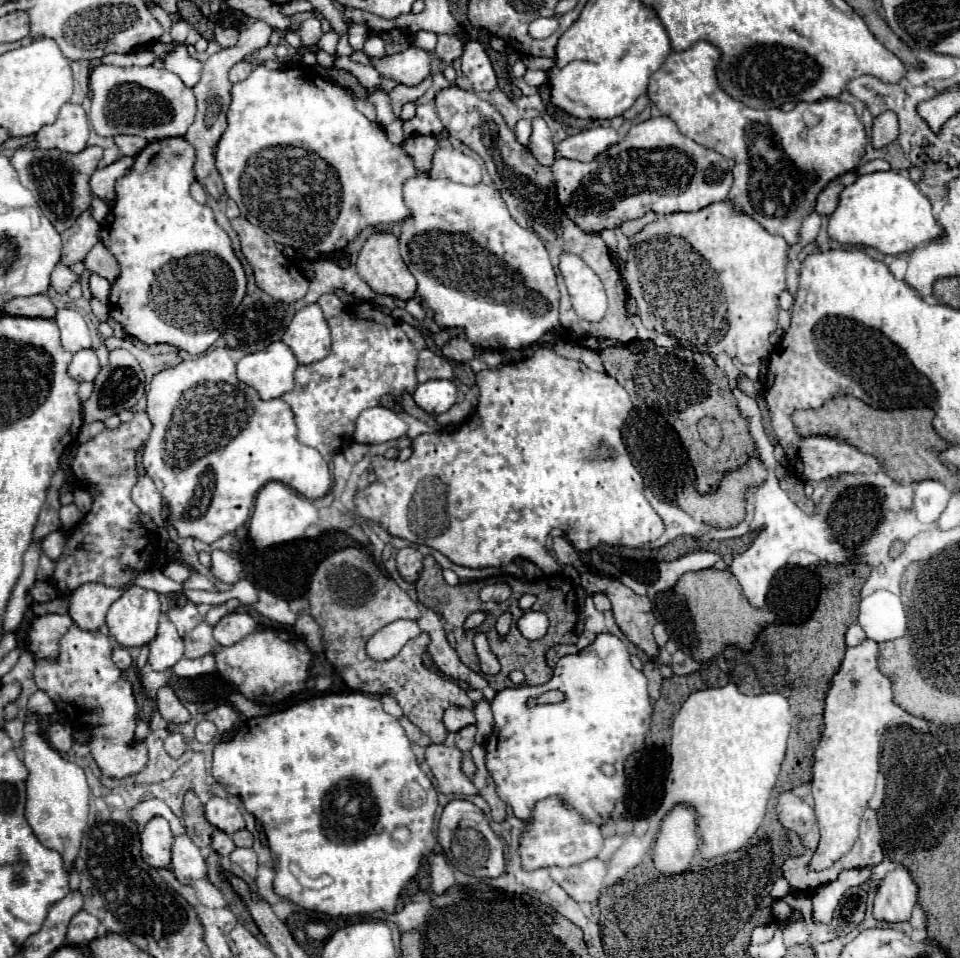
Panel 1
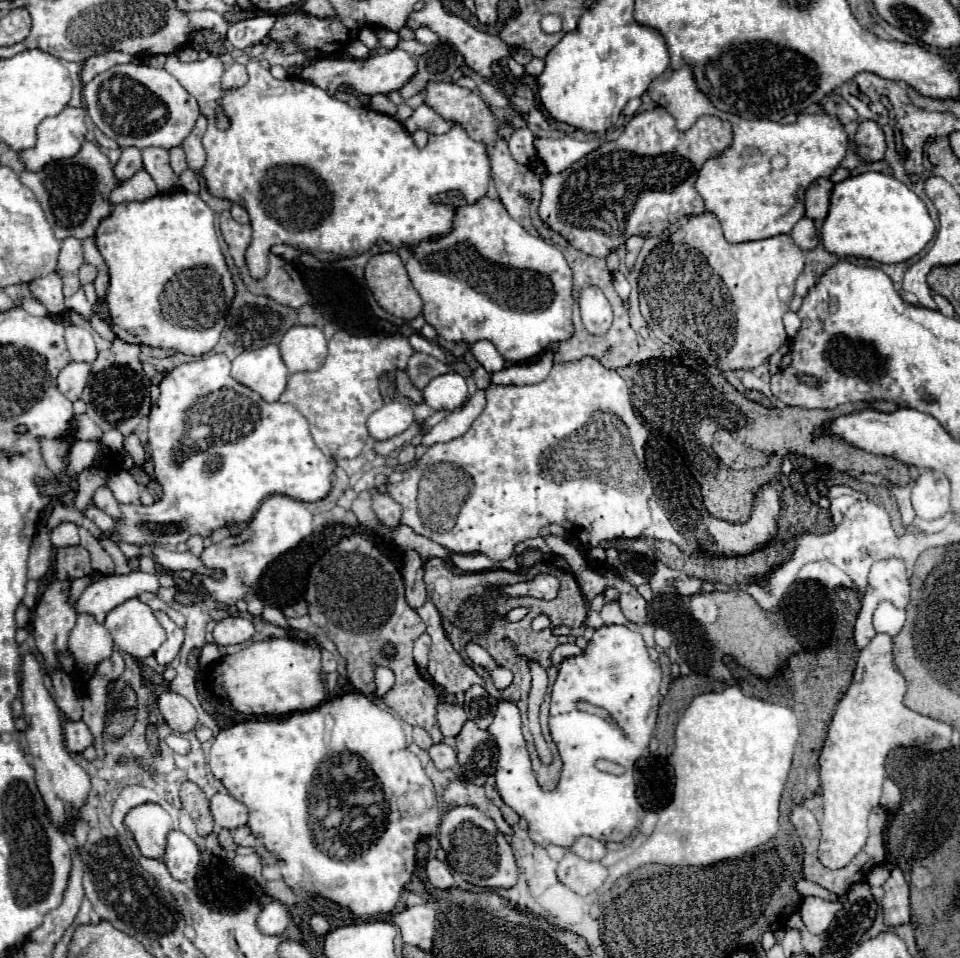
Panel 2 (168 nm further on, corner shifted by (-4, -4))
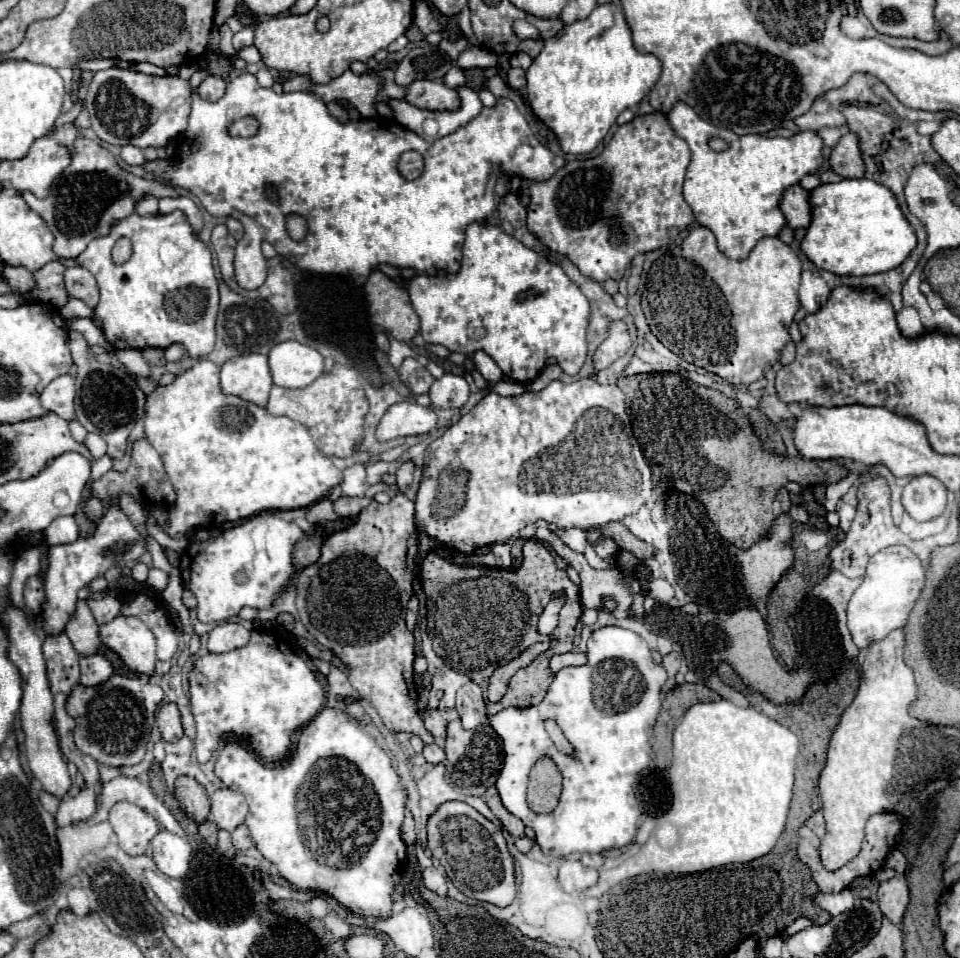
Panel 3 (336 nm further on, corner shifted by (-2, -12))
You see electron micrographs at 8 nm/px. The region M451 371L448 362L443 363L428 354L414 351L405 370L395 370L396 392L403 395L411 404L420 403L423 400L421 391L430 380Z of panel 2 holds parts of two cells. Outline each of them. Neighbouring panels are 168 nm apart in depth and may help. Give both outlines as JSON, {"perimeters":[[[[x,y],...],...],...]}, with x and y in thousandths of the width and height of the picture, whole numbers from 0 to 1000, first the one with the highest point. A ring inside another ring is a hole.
{"perimeters":[[[[433,366],[425,375],[425,381],[422,384],[422,388],[425,390],[430,403],[438,408],[454,392],[470,387],[467,378],[458,378],[450,372],[446,372],[446,370],[439,370]]],[[[411,386],[411,403],[413,409],[420,412],[422,418],[428,422],[440,420],[441,410],[438,407],[434,407],[432,403],[430,403],[422,386]]]]}

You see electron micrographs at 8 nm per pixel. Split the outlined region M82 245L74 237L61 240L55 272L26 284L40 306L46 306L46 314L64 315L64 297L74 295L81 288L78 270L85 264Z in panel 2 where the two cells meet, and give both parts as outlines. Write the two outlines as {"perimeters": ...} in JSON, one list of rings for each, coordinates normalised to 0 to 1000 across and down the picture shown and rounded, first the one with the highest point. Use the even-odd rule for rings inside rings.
{"perimeters":[[[[77,247],[64,251],[57,284],[65,291],[66,308],[68,310],[77,308],[84,301],[81,282],[85,276],[89,276],[85,256],[86,253]]],[[[54,284],[27,296],[42,319],[48,319],[48,328],[65,330],[68,327],[66,295],[63,287]]]]}

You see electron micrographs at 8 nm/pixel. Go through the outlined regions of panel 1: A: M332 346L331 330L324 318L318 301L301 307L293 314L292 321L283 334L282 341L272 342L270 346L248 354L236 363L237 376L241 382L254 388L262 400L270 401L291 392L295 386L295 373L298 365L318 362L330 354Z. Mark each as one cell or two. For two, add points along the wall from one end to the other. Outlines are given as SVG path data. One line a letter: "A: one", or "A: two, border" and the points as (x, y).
A: two, border (283, 340), (291, 352), (299, 364)

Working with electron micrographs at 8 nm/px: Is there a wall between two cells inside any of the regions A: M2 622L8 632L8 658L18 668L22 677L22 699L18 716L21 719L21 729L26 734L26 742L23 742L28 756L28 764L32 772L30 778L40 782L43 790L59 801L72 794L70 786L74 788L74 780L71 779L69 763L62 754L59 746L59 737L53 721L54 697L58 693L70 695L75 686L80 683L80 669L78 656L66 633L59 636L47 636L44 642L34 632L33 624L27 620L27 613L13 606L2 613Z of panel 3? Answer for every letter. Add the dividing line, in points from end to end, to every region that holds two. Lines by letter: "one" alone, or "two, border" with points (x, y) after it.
A: two, border (43, 642), (41, 644), (43, 660), (48, 687), (52, 695)

